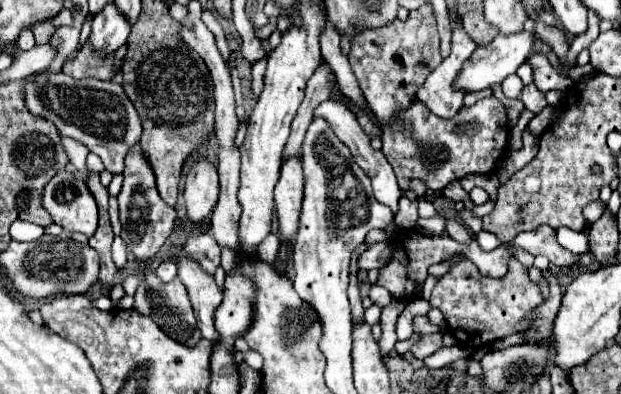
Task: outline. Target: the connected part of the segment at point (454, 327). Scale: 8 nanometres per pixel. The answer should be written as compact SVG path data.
M465 255L459 257L457 261L451 257L449 263L451 263L449 273L445 273L437 281L429 301L431 307L437 307L445 313L449 331L463 347L475 349L525 329L527 327L525 319L529 319L531 311L539 303L543 303L543 295L533 285L527 269L517 259L509 261L509 271L501 279L491 279L481 275L479 269Z

